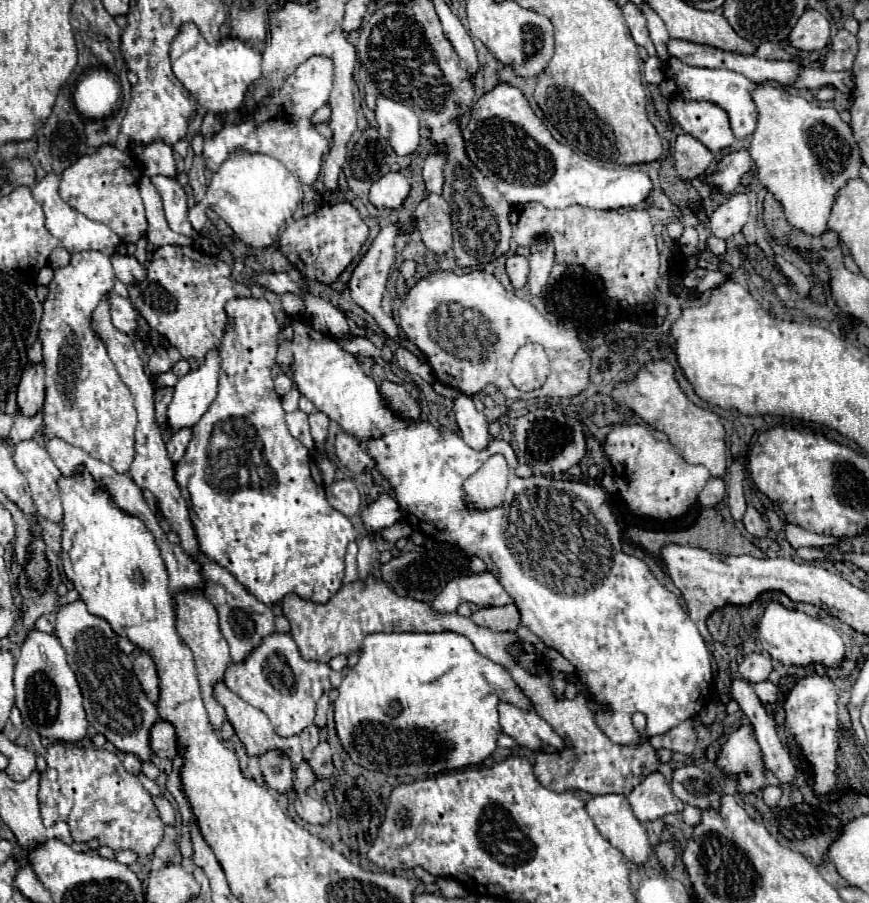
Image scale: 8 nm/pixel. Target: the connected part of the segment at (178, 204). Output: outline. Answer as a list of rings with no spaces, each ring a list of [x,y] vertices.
[[[156,175],[152,179],[152,183],[160,191],[160,197],[162,197],[162,203],[164,203],[164,213],[166,213],[166,221],[168,221],[170,229],[176,231],[176,233],[188,235],[188,237],[198,237],[196,231],[192,229],[190,221],[188,221],[188,199],[186,199],[186,191],[178,183],[178,179]]]

